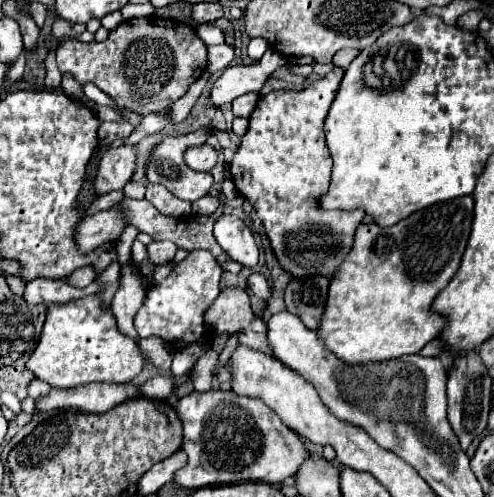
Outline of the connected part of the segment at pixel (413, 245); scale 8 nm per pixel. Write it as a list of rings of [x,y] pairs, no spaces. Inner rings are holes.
[[[465,196],[433,204],[389,228],[379,228],[377,224],[361,224],[355,232],[349,254],[329,284],[329,298],[325,302],[325,312],[319,324],[319,340],[323,346],[345,364],[357,364],[395,360],[405,354],[415,354],[427,342],[431,342],[445,326],[445,320],[431,312],[431,302],[459,268],[471,232],[471,220],[473,198]]]

